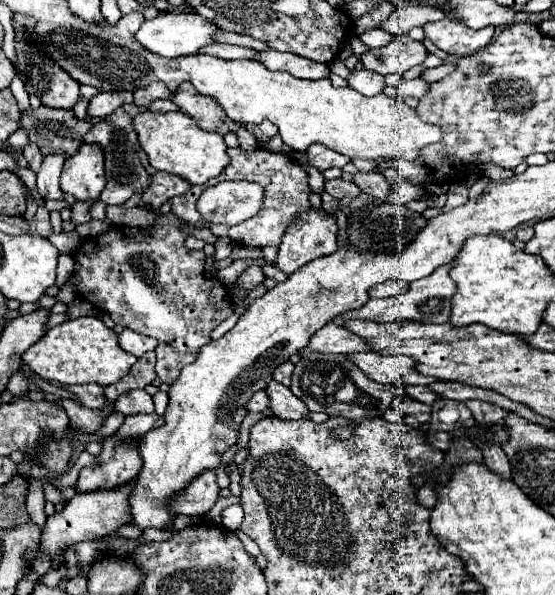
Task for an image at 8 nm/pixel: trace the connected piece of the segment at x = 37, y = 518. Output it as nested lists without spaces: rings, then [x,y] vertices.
[[[30,477],[28,483],[30,483],[30,493],[28,493],[28,499],[26,499],[28,515],[30,515],[30,521],[34,521],[40,527],[40,531],[42,531],[44,525],[46,525],[44,487],[42,487],[42,481],[40,479],[34,479],[34,477]]]

